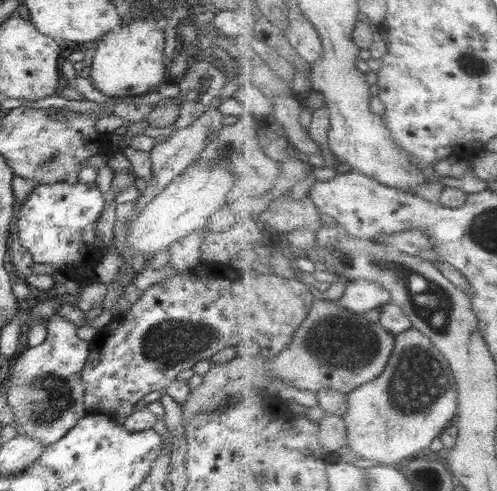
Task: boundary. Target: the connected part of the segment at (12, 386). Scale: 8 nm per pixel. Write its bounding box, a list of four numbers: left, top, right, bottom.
[4,315,90,447]

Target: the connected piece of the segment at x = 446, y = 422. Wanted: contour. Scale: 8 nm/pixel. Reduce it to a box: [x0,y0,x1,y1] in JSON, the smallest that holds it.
[345,327,461,465]

